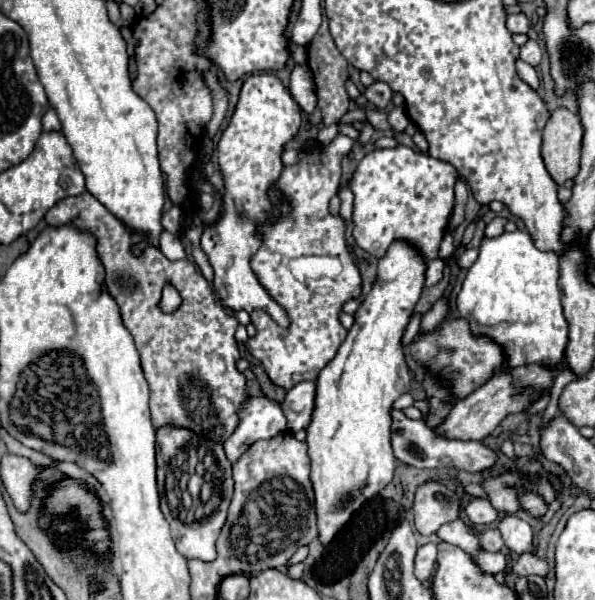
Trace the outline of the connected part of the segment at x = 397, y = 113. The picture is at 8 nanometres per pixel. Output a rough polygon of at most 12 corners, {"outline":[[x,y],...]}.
{"outline":[[403,108],[389,112],[389,124],[395,132],[403,132],[410,119]]}

